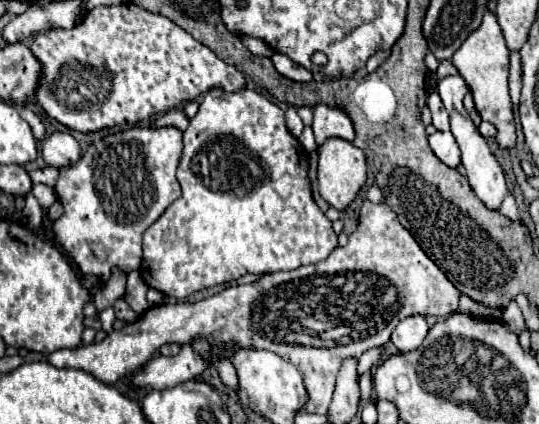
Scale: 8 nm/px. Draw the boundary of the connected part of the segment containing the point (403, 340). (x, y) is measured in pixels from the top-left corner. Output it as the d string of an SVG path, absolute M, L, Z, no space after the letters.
M408 316L398 322L390 340L400 352L412 352L422 344L426 334L428 334L428 324L424 316Z

